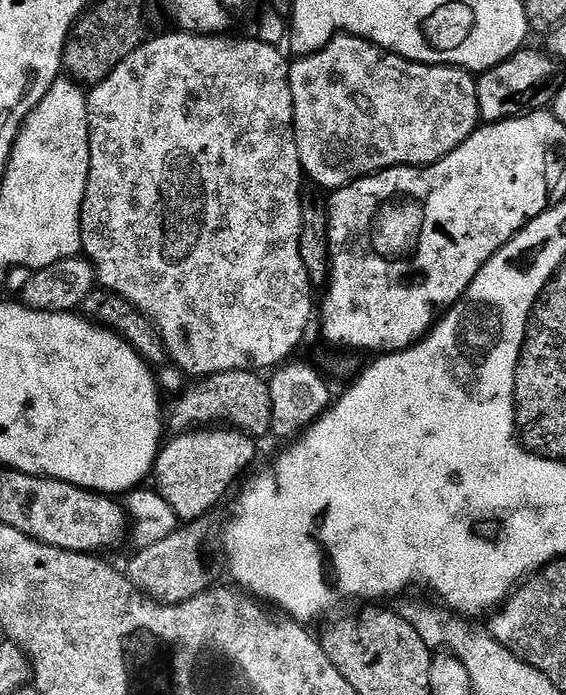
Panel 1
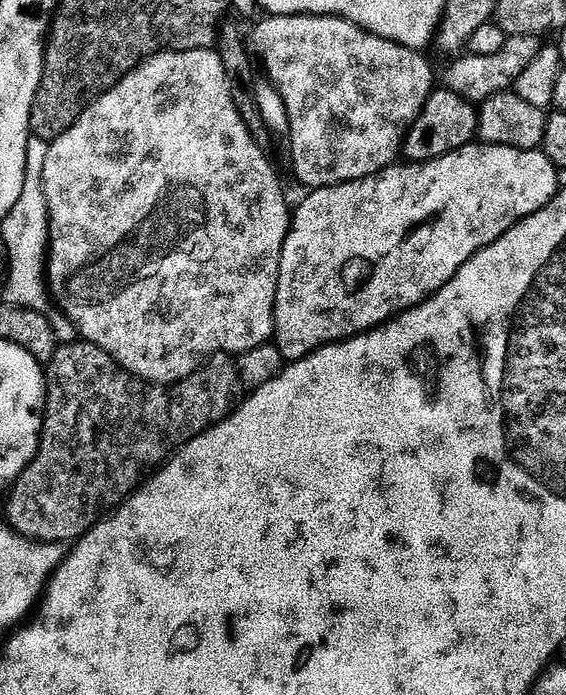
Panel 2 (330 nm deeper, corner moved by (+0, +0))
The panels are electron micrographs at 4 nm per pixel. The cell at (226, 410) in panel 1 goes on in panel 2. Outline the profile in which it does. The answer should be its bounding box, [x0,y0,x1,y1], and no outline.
[8,342,242,546]

